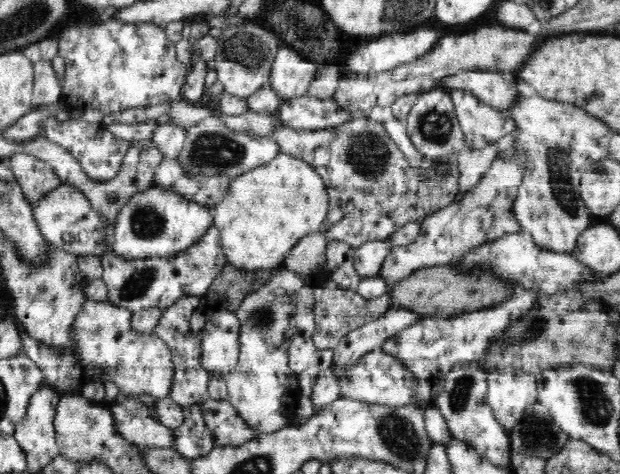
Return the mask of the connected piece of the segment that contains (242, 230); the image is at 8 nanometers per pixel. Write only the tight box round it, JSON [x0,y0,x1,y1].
[212,152,329,271]

